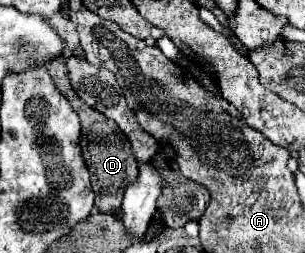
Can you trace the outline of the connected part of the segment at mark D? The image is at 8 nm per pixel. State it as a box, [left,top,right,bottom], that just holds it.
[45,55,139,213]

